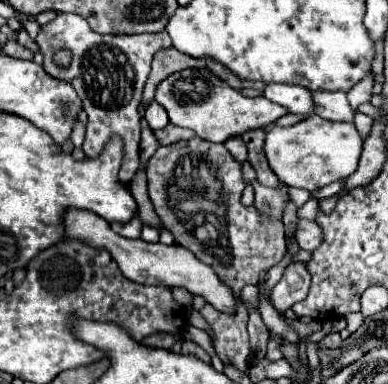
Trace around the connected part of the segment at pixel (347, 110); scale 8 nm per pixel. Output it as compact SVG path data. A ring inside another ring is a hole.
M314 92L314 102L318 102L318 116L334 122L354 122L356 110L344 92Z

